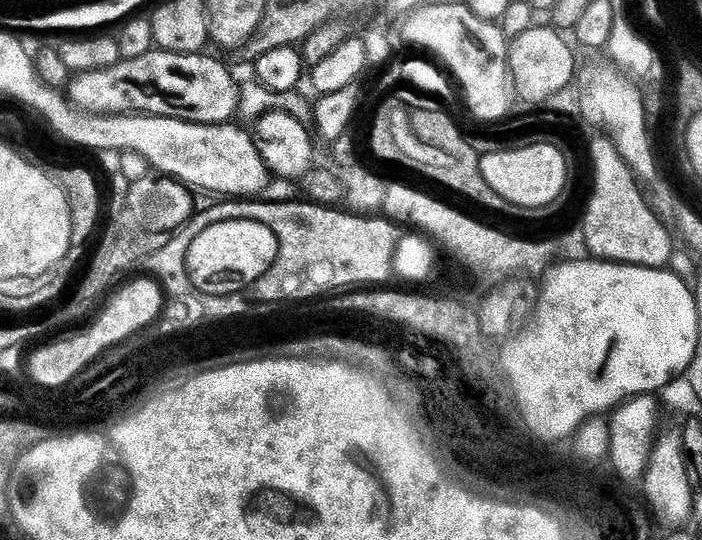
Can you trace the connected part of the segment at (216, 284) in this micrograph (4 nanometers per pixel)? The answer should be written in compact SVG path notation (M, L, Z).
M224 220L213 222L208 230L202 231L190 245L187 259L189 282L196 292L200 291L204 298L210 296L228 296L243 293L258 283L259 279L272 267L279 250L279 241L273 229L267 224L259 224L256 220Z

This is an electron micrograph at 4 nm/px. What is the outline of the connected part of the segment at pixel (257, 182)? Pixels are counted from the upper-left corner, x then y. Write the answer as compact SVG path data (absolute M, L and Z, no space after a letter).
M133 114L114 117L112 132L108 132L108 124L104 124L104 136L112 136L116 144L128 144L131 151L141 152L155 171L157 168L158 173L185 186L221 192L224 196L252 196L269 187L270 169L261 145L252 141L250 133L232 127L231 123L194 124L170 116Z

